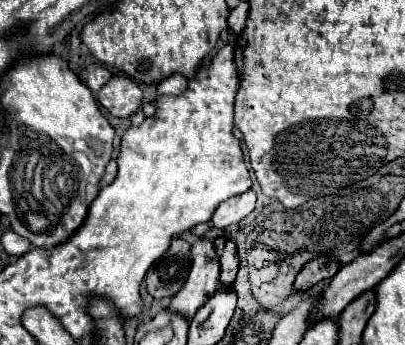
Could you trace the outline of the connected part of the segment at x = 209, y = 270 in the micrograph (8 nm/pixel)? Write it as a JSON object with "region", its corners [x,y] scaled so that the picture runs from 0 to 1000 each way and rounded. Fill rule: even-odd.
{"region":[[[496,690],[472,713],[477,742],[477,777],[452,823],[452,835],[422,864],[417,887],[432,887],[432,899],[452,899],[462,922],[481,910],[481,899],[506,875],[511,852],[531,841],[546,794],[541,748],[531,730],[526,701]]]}

